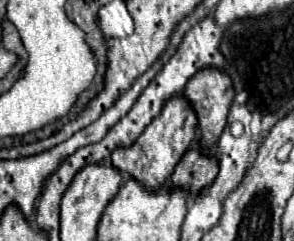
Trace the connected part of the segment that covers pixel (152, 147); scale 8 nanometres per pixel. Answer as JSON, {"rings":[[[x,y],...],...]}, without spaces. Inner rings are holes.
{"rings":[[[183,96],[173,98],[165,104],[161,116],[145,128],[145,132],[131,148],[117,148],[111,154],[111,166],[123,174],[129,174],[131,178],[137,178],[137,182],[141,182],[147,190],[161,190],[161,186],[165,186],[169,180],[169,174],[173,174],[177,162],[191,148],[191,142],[195,140],[195,126],[197,116],[193,114],[193,108],[185,102]]]}

